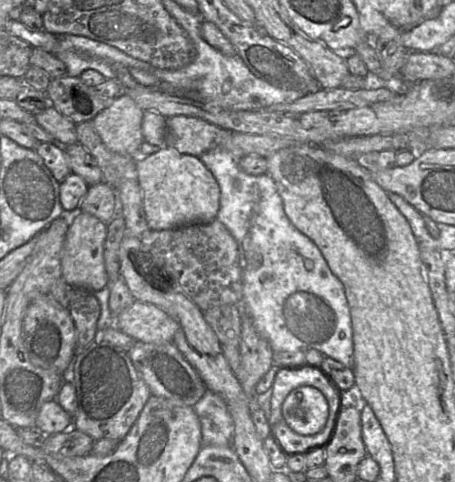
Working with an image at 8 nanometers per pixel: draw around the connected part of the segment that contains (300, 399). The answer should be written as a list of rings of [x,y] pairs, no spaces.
[[[312,386],[293,389],[282,404],[283,420],[300,435],[319,433],[324,428],[328,415],[327,399]]]

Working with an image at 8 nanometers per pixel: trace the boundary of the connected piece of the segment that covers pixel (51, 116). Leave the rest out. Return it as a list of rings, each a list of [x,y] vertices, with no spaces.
[[[52,105],[34,115],[36,123],[50,133],[55,142],[67,146],[77,142],[76,124]]]

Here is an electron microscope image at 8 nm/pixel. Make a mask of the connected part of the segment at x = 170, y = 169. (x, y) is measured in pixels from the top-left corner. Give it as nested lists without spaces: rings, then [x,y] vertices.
[[[162,146],[136,161],[136,173],[150,230],[172,230],[192,224],[209,223],[216,218],[220,206],[220,188],[212,173],[198,157]]]

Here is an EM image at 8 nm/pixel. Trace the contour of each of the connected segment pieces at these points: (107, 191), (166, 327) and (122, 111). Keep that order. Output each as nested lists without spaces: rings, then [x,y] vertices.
[[[101,181],[89,186],[86,195],[80,202],[80,211],[89,213],[108,224],[115,216],[115,189]]]
[[[134,301],[114,317],[114,325],[135,341],[165,344],[173,342],[178,323],[154,304]]]
[[[121,93],[92,119],[94,127],[105,146],[121,155],[134,155],[143,144],[142,119],[144,111],[128,95]]]

